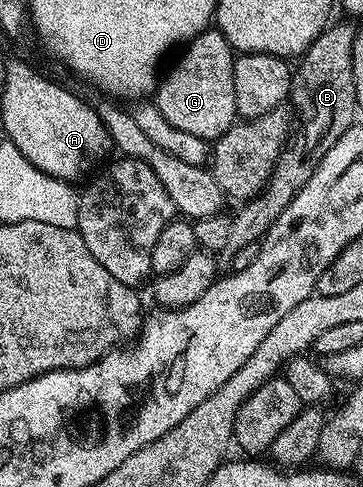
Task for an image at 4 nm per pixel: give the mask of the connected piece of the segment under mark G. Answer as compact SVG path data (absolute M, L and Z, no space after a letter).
M206 28L201 34L195 35L180 54L181 59L170 68L166 78L164 75L160 79L155 91L159 112L163 112L165 119L175 124L175 128L181 129L182 132L191 132L191 136L199 136L206 140L222 138L239 118L235 104L235 76L233 75L235 51L220 30Z

